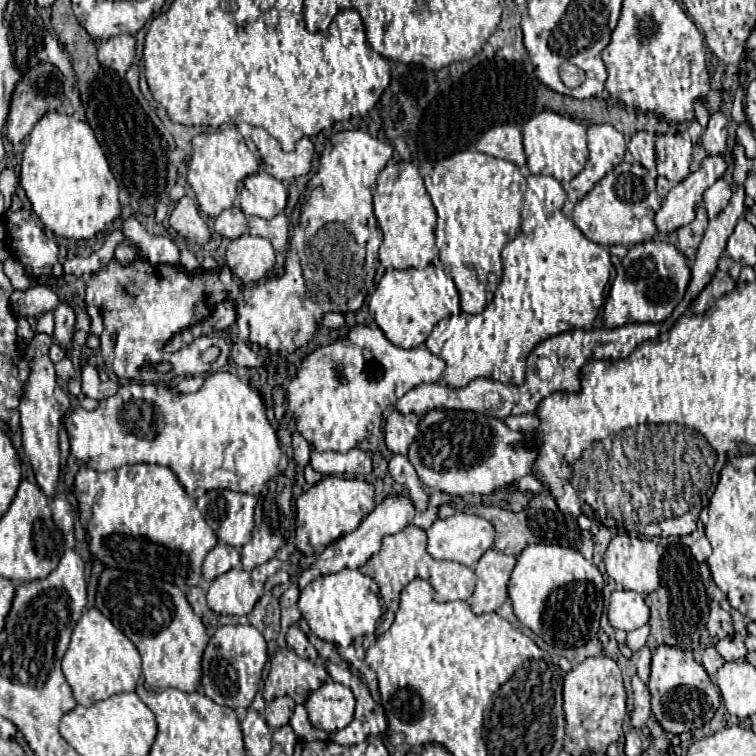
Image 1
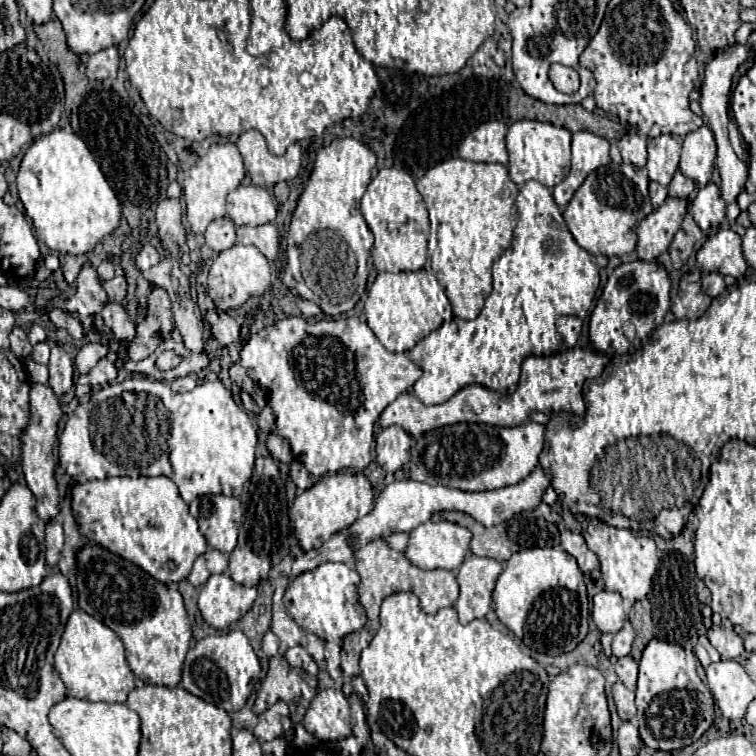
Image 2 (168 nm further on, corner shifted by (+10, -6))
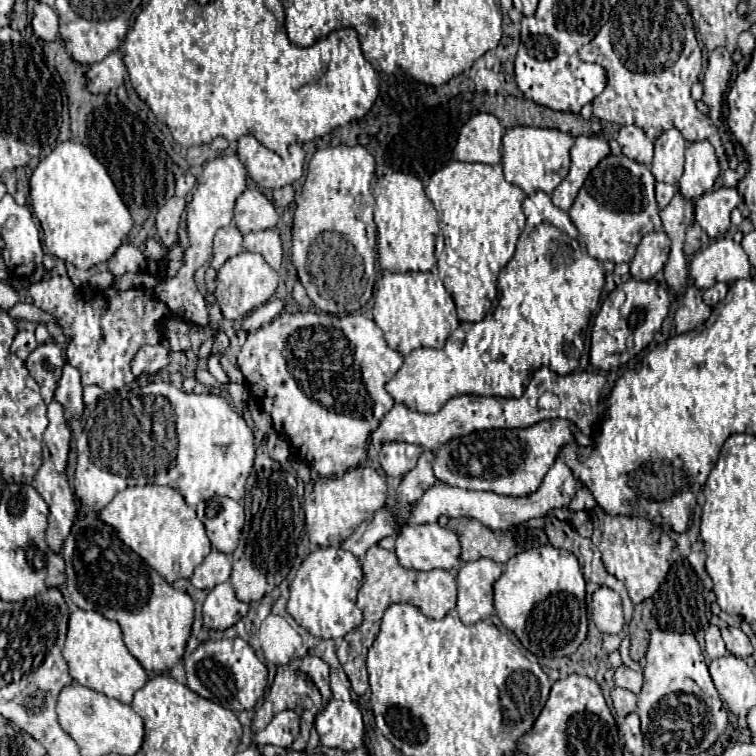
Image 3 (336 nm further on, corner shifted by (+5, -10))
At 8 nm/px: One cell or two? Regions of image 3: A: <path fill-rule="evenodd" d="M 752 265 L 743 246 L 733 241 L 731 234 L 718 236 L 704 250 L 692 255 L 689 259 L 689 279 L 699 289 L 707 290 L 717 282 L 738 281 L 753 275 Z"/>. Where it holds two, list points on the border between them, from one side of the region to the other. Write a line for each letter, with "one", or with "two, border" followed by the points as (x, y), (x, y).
A: one

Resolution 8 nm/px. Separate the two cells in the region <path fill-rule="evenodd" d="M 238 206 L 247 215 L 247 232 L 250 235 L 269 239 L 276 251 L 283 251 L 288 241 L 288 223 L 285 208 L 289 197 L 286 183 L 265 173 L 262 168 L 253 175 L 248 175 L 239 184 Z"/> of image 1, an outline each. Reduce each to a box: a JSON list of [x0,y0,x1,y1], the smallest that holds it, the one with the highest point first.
[[238,168,289,219],[247,212,290,251]]

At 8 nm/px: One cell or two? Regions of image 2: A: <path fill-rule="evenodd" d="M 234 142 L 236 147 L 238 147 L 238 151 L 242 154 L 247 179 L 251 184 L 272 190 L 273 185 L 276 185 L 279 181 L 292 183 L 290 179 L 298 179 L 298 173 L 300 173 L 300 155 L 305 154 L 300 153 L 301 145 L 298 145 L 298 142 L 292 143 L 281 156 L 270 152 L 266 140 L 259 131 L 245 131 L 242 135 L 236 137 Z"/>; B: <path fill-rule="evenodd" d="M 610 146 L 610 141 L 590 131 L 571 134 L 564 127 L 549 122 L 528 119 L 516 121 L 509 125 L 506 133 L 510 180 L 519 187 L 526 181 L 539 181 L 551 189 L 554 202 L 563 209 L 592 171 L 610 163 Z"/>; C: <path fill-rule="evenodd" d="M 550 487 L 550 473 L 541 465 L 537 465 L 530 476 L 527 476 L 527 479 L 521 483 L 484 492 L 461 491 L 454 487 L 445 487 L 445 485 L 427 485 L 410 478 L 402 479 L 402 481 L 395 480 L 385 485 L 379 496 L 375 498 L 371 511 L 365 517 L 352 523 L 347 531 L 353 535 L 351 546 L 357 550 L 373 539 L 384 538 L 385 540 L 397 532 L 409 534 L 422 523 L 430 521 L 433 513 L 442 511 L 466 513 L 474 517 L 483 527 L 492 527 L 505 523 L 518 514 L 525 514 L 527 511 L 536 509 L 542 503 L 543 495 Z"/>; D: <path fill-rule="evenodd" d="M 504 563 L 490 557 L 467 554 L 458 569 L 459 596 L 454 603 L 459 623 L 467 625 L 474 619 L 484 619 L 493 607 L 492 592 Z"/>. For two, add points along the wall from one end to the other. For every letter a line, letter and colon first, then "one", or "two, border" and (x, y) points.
A: one
B: two, border (572, 134), (570, 138), (570, 168), (567, 174), (551, 189)
C: one
D: one

